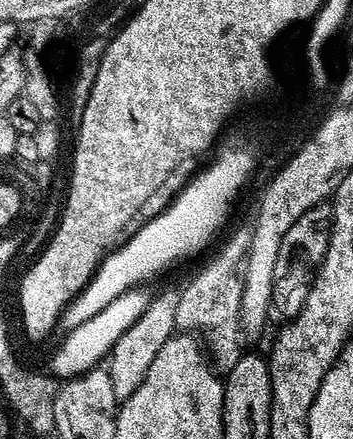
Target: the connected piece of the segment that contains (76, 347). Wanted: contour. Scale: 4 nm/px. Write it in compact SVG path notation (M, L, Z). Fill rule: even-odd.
M137 286L124 291L118 298L114 298L113 302L107 303L105 309L94 314L89 321L82 322L81 326L76 326L74 330L68 332L62 338L64 340L60 348L50 360L49 371L57 379L65 380L80 376L89 369L97 367L111 352L114 342L148 309L152 294L146 289L147 287Z

